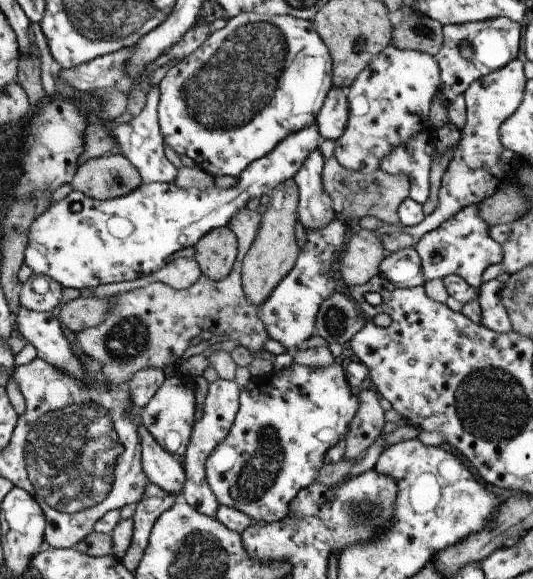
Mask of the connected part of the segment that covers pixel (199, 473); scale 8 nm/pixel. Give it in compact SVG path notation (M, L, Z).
M220 378L213 383L209 383L208 393L203 403L204 407L202 407L202 418L200 421L195 422L190 436L190 443L188 443L186 453L184 454L183 468L186 474L186 481L184 482L181 498L196 511L214 519L217 519L219 503L214 492L210 489L209 483L206 481L205 463L212 451L226 439L239 410L240 394L241 388L234 380L230 381Z

